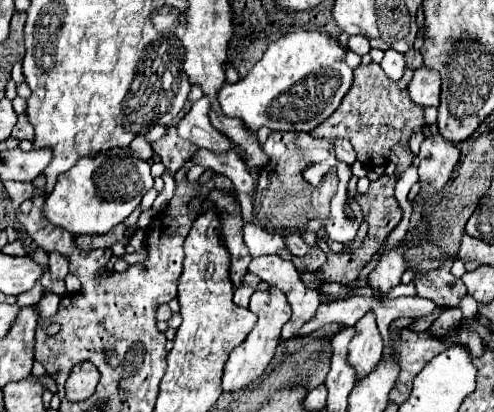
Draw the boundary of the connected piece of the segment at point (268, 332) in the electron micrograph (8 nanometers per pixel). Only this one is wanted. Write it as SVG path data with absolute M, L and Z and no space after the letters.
M269 287L267 291L255 291L251 295L249 311L257 315L257 323L251 329L251 333L247 335L245 343L239 345L237 349L233 349L233 353L229 355L229 361L225 363L225 373L223 373L223 383L221 383L225 393L235 391L235 389L245 389L249 383L253 383L255 379L259 379L263 375L263 371L267 369L269 361L275 355L275 347L277 347L277 341L281 337L281 327L291 317L291 309L289 309L287 297L277 287Z

